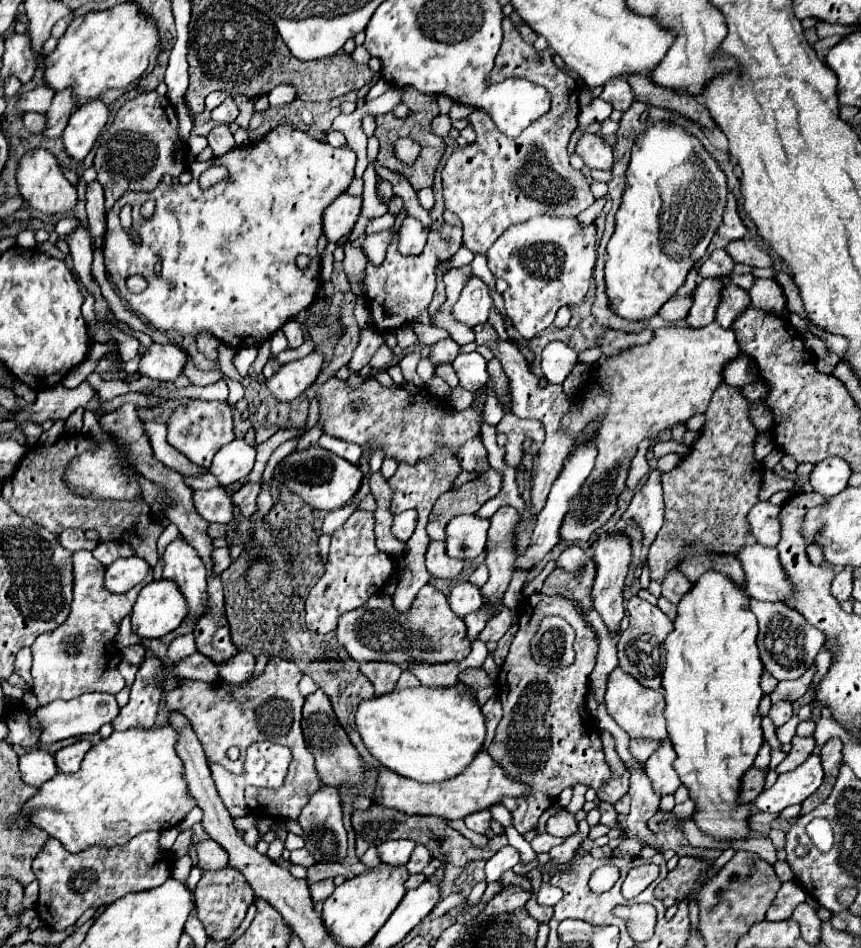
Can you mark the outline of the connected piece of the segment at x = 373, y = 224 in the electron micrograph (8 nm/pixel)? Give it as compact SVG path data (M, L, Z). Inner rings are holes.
M385 214L385 216L379 216L379 218L373 218L367 222L365 226L365 234L375 234L375 232L381 232L381 230L387 230L391 228L391 224L395 222L395 218L391 214Z

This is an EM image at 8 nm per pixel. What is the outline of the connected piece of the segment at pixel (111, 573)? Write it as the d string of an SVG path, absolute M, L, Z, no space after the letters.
M119 558L105 572L105 588L111 594L125 594L139 584L149 572L149 564L143 558Z

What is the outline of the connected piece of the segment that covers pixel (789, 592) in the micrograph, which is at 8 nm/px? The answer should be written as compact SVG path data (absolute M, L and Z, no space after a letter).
M753 544L739 556L743 570L747 574L745 592L755 600L789 600L793 596L793 584L789 582L787 572L783 570L775 548L763 548Z

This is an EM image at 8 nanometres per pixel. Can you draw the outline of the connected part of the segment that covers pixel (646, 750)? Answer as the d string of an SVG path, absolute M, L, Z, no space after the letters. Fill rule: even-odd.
M631 740L631 754L639 760L646 762L648 758L657 750L659 742L655 740Z

